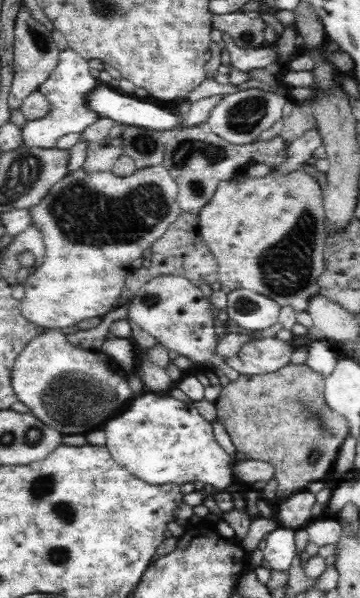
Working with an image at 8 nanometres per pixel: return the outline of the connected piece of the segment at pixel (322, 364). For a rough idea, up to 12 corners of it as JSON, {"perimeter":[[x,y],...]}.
{"perimeter":[[313,325],[305,333],[306,365],[329,377],[340,353]]}

